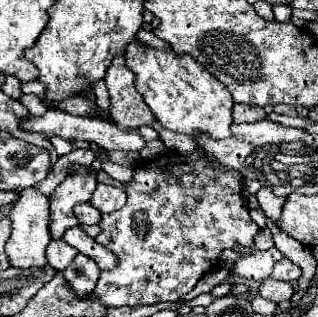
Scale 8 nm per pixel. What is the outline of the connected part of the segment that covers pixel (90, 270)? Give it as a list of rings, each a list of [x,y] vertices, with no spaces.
[[[77,254],[73,264],[69,264],[69,268],[65,268],[63,276],[69,282],[69,286],[73,288],[73,292],[81,298],[89,296],[99,280],[101,270],[97,268],[95,260],[89,260],[89,256],[81,256]]]

